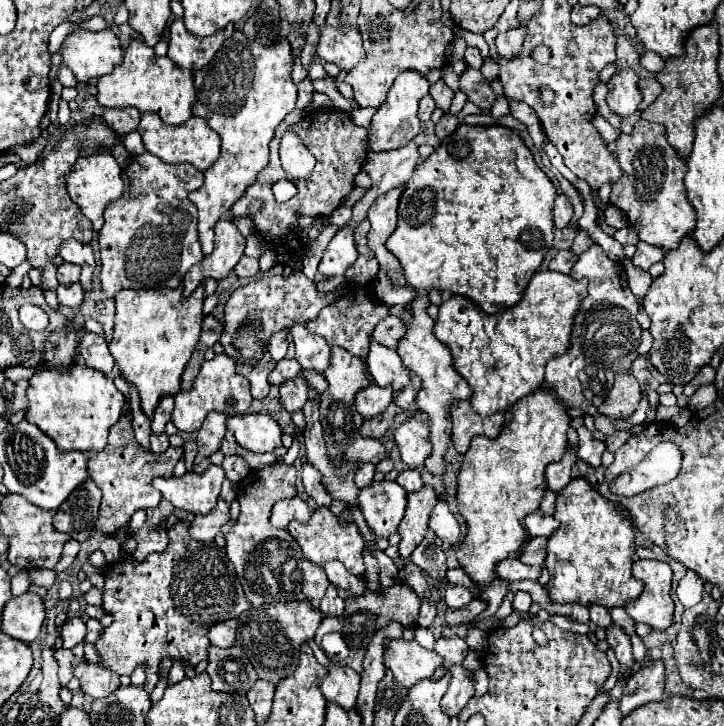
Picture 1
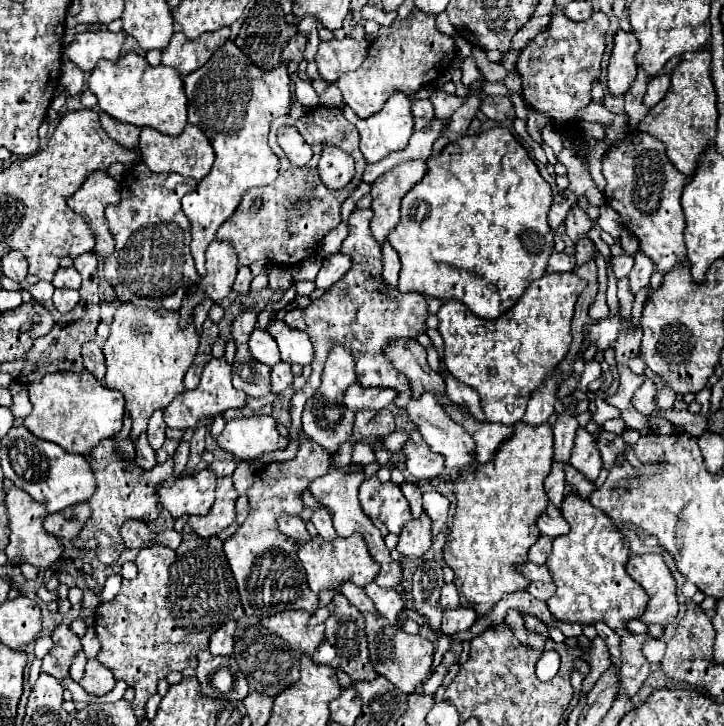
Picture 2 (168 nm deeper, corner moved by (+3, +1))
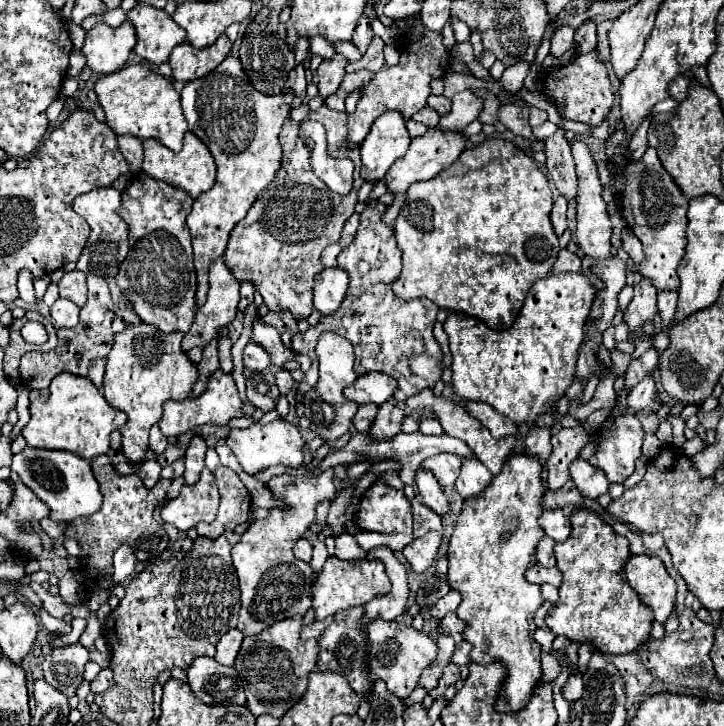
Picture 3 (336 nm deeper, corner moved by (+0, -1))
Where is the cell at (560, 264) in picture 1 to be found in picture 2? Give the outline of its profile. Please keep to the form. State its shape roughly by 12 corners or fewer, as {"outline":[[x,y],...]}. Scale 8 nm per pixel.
{"outline":[[554,252],[546,272],[572,272],[576,258]]}

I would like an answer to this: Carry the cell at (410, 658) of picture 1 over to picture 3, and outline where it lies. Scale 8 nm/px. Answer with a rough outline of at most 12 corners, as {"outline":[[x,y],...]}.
{"outline":[[373,620],[371,672],[405,700],[435,660],[427,632]]}

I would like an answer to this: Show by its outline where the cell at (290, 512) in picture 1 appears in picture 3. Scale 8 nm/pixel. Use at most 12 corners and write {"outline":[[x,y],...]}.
{"outline":[[297,540],[293,554],[297,560],[311,562],[311,544]]}

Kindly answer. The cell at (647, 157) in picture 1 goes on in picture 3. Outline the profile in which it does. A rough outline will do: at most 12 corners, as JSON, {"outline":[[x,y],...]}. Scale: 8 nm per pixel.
{"outline":[[655,148],[627,162],[621,194],[643,278],[677,290],[689,200]]}

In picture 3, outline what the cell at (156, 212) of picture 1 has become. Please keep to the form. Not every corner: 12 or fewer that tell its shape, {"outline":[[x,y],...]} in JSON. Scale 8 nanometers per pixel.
{"outline":[[139,174],[121,194],[117,284],[145,324],[195,320],[187,192]]}

